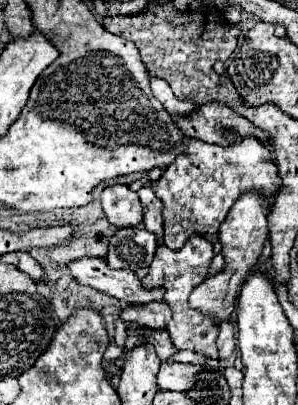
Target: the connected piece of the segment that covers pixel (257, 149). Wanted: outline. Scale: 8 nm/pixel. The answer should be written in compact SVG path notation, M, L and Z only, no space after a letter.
M185 138L185 144L187 154L179 154L177 160L153 186L153 192L163 202L163 242L171 250L183 248L193 234L217 234L231 204L237 202L237 196L241 196L243 192L257 190L265 192L265 196L275 196L281 188L271 150L257 138L243 138L227 148L205 144L195 138Z

